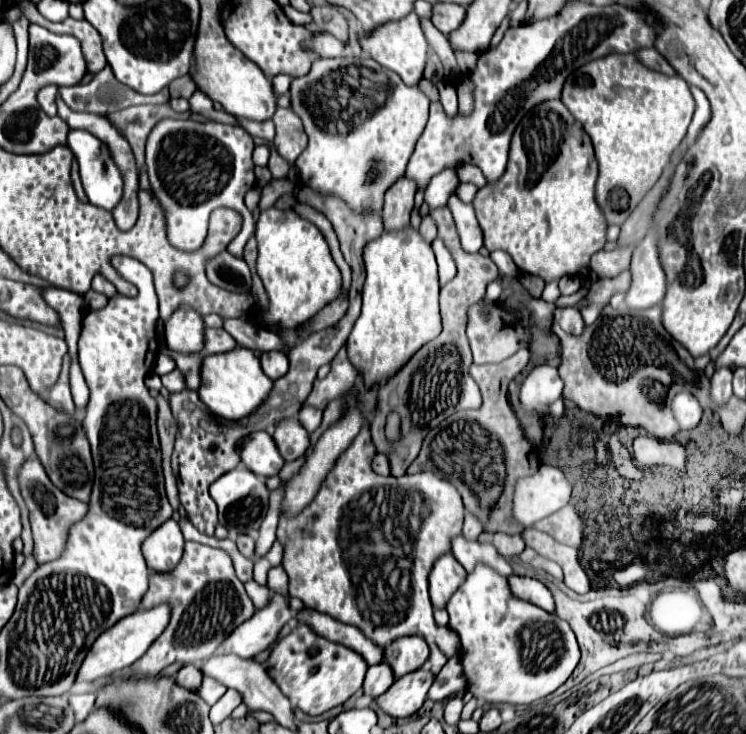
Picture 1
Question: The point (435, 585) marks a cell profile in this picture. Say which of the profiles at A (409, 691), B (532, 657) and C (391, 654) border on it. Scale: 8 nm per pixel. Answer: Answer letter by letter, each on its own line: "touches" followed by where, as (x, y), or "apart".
A: apart
B: touches (455, 590)
C: apart

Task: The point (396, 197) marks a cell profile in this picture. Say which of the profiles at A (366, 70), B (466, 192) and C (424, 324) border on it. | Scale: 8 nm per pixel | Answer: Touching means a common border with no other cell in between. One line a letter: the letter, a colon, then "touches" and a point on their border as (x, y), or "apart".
A: touches (386, 191)
B: apart
C: touches (396, 232)

